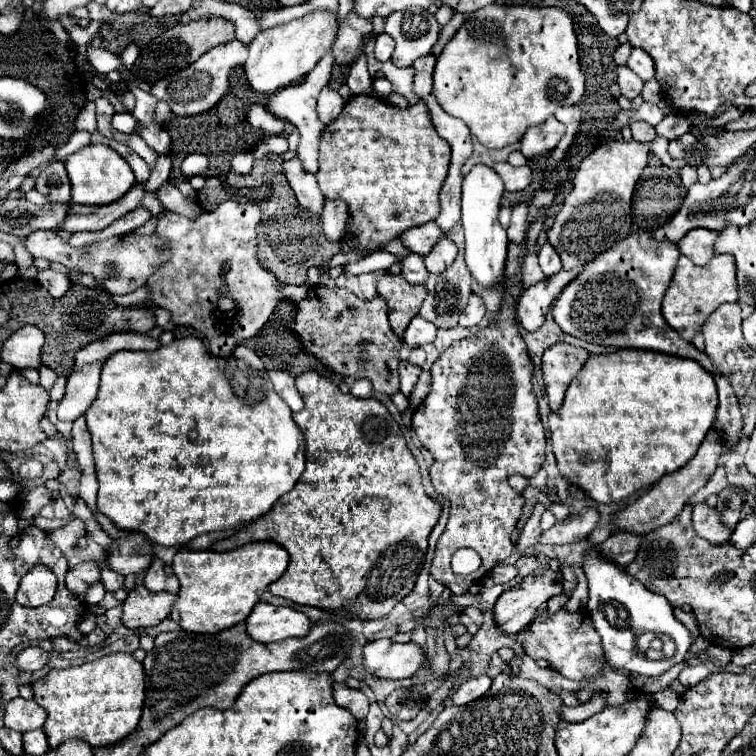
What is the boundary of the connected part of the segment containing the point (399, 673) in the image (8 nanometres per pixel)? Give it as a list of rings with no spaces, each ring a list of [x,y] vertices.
[[[373,640],[363,650],[365,670],[377,678],[411,678],[427,664],[425,652],[419,644],[399,644],[393,640]]]

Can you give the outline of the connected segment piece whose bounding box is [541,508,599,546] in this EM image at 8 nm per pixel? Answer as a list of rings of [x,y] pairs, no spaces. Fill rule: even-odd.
[[[585,508],[581,510],[581,514],[575,514],[569,520],[557,522],[551,530],[543,532],[541,536],[541,544],[567,544],[573,542],[577,538],[587,538],[593,528],[599,522],[599,510],[597,508]]]

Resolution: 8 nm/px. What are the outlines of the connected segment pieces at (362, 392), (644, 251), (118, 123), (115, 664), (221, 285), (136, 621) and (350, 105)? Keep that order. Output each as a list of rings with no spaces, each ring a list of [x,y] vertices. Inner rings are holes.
[[[355,380],[355,384],[351,386],[351,394],[357,398],[369,398],[371,392],[373,392],[373,388],[367,380]]]
[[[647,230],[629,234],[625,240],[615,242],[609,250],[599,254],[599,258],[595,258],[593,262],[587,262],[587,266],[583,266],[583,272],[575,280],[571,280],[567,288],[563,288],[553,306],[553,318],[563,332],[585,342],[615,348],[643,348],[697,360],[715,376],[719,390],[715,426],[723,430],[723,438],[727,438],[729,448],[737,442],[737,434],[743,424],[737,396],[731,390],[731,384],[727,382],[727,378],[715,374],[715,368],[711,366],[711,362],[707,362],[707,356],[695,350],[691,342],[679,338],[679,334],[675,334],[675,330],[671,330],[661,316],[661,302],[673,278],[679,254],[681,252],[675,242],[659,242]]]
[[[125,112],[125,114],[113,114],[111,116],[111,124],[121,134],[129,134],[131,136],[131,134],[139,134],[141,132],[139,120],[135,120],[129,112]]]
[[[117,652],[75,668],[51,670],[33,684],[33,694],[35,702],[49,714],[43,730],[51,748],[71,738],[81,738],[91,746],[107,746],[127,738],[137,728],[145,700],[145,674],[141,662],[131,654]]]
[[[221,202],[217,210],[203,212],[197,220],[187,220],[175,212],[165,210],[157,216],[155,236],[169,242],[171,258],[147,278],[145,286],[149,288],[149,300],[159,308],[171,312],[171,322],[181,326],[197,328],[207,340],[209,350],[215,356],[231,354],[235,346],[243,340],[253,338],[263,324],[269,320],[277,304],[285,298],[279,278],[267,272],[257,260],[257,234],[255,226],[261,220],[261,210],[253,202]]]
[[[143,584],[129,590],[127,600],[123,602],[123,618],[121,622],[127,628],[143,628],[157,626],[165,620],[175,604],[177,596],[169,592],[151,592]]]
[[[351,96],[345,102],[343,112],[325,126],[321,136],[317,182],[327,200],[331,198],[349,202],[351,226],[355,226],[355,234],[359,234],[359,238],[355,238],[355,248],[379,250],[403,230],[435,220],[435,214],[439,214],[439,190],[443,178],[447,176],[449,154],[451,148],[433,130],[423,100],[409,106],[407,110],[399,110],[383,102],[379,96]]]

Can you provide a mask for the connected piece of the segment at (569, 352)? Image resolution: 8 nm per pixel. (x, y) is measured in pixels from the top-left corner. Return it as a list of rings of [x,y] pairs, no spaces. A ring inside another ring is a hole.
[[[553,344],[543,354],[543,378],[549,394],[551,410],[559,410],[563,406],[565,390],[569,382],[583,368],[589,352],[585,348],[577,348],[571,344]]]

